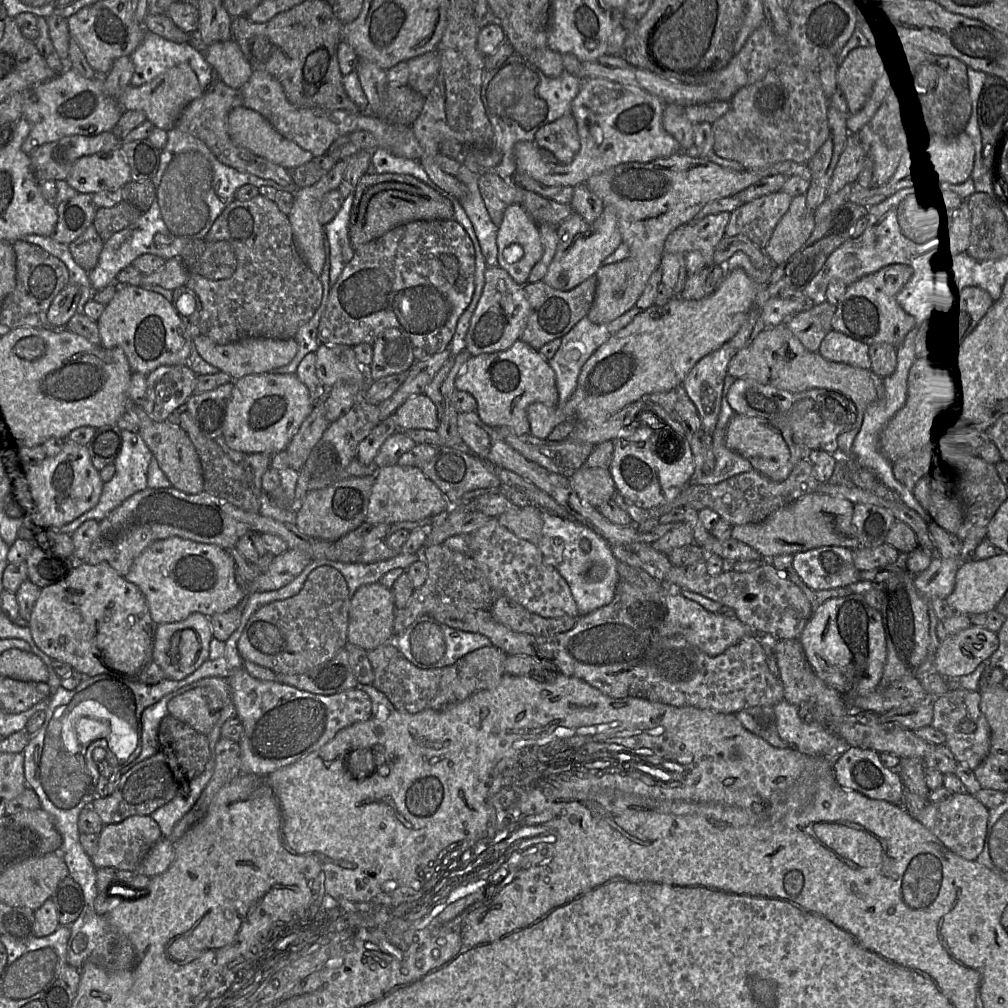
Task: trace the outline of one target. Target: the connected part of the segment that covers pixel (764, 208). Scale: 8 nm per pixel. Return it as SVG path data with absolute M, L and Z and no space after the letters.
M777 191L742 204L730 213L725 236L742 234L758 248L764 249L792 198L783 191Z

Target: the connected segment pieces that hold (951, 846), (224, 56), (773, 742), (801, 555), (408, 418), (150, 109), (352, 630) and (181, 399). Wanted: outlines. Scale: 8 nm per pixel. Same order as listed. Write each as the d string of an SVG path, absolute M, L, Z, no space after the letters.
M952 794L941 803L928 802L916 819L933 833L951 852L974 861L982 852L987 832L989 810L974 795Z
M230 39L205 47L206 60L216 73L216 79L240 90L251 77L253 68L236 41Z
M754 706L735 713L743 727L762 738L771 746L782 749L790 748L778 735L776 717L771 706Z
M820 546L792 554L792 566L803 583L813 590L845 587L859 580L853 549Z
M425 394L408 398L396 409L394 414L397 430L427 429L436 431L439 425L436 406Z
M180 64L169 68L147 84L139 87L129 85L120 95L120 104L124 110L143 112L146 120L154 127L169 131L175 127L183 109L202 93L203 89L195 72L188 64Z
M379 582L359 587L350 601L347 631L348 642L369 651L389 642L391 639L394 640L393 624L395 611L391 589Z
M164 365L147 375L147 394L142 408L152 420L167 421L168 416L178 407L184 405L193 395L197 375L189 365Z

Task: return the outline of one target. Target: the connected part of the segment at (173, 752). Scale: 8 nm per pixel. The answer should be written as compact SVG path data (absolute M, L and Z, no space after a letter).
M170 714L160 722L158 742L155 755L135 765L122 763L121 776L113 793L92 801L90 806L104 825L120 823L130 816L151 815L170 802L184 783L201 775L212 756L208 735L199 733Z

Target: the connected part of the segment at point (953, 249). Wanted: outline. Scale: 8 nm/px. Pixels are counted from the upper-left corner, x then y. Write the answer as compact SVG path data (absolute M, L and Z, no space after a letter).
M963 200L958 211L951 217L951 226L942 243L943 256L966 254L968 236L971 230L971 212L968 202Z

